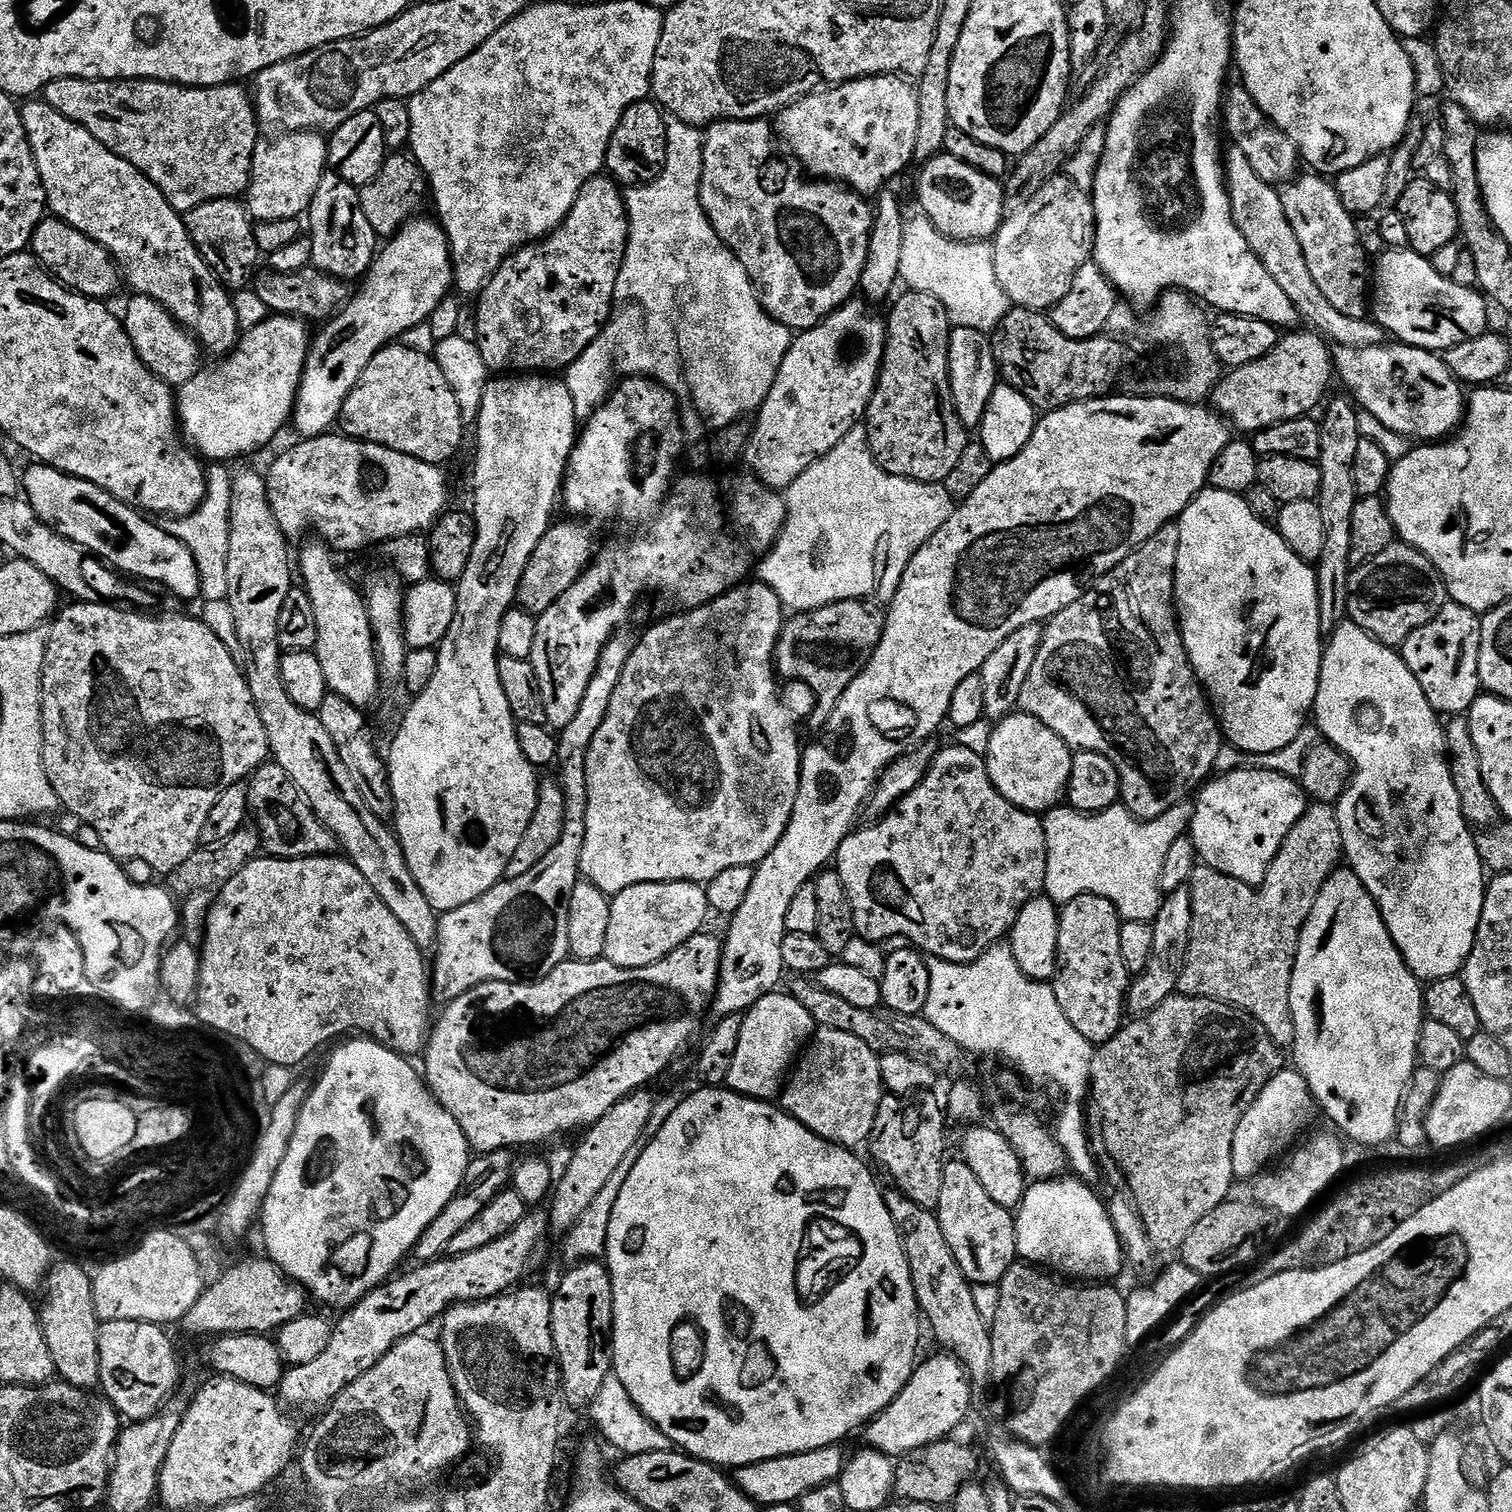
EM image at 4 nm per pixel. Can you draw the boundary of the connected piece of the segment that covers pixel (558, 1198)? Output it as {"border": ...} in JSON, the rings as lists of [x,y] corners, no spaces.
{"border":[[[648,1090],[630,1093],[624,1100],[610,1106],[610,1110],[606,1110],[606,1114],[602,1114],[602,1118],[598,1118],[598,1122],[594,1122],[592,1127],[581,1135],[584,1137],[581,1138],[580,1145],[573,1150],[564,1173],[561,1176],[559,1173],[550,1197],[549,1227],[553,1231],[567,1233],[593,1205],[594,1198],[601,1193],[614,1170],[621,1164],[622,1158],[642,1135],[642,1130],[650,1119],[650,1112],[656,1105],[656,1100],[650,1093]]]}

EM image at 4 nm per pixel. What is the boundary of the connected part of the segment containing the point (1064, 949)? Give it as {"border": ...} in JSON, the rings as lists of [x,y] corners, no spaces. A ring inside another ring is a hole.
{"border":[[[1101,896],[1074,898],[1059,909],[1058,915],[1060,925],[1052,992],[1074,1030],[1093,1046],[1099,1046],[1119,1034],[1126,1020],[1130,973],[1120,945],[1122,921],[1115,906]]]}

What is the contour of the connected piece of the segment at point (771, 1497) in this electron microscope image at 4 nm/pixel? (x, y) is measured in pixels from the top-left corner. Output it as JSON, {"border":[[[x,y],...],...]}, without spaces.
{"border":[[[833,1446],[831,1448],[823,1448],[822,1450],[810,1450],[802,1454],[766,1458],[766,1462],[754,1462],[750,1466],[742,1466],[735,1469],[734,1483],[738,1486],[738,1490],[742,1490],[742,1494],[746,1494],[756,1505],[763,1506],[765,1509],[770,1506],[778,1506],[779,1504],[796,1504],[804,1496],[808,1496],[811,1491],[839,1481],[840,1472],[844,1469],[846,1459],[846,1452],[843,1452],[842,1449],[843,1447]]]}

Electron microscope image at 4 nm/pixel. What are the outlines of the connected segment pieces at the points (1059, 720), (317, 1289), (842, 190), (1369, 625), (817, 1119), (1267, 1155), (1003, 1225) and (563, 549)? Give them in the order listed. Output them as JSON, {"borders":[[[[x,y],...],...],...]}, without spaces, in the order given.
{"borders":[[[[1173,522],[1162,526],[1162,530],[1154,534],[1154,538],[1150,538],[1140,548],[1135,548],[1118,567],[1110,570],[1091,585],[1084,596],[1078,598],[1078,602],[1074,602],[1074,606],[1066,606],[1066,610],[1062,610],[1057,616],[1047,621],[1040,638],[1038,658],[1034,658],[1034,666],[1030,666],[1030,674],[1026,674],[1026,683],[1022,685],[1018,705],[1019,711],[1038,718],[1042,726],[1050,726],[1050,730],[1054,730],[1054,734],[1058,734],[1058,738],[1062,738],[1062,742],[1066,742],[1069,748],[1081,752],[1097,752],[1111,760],[1119,772],[1121,803],[1140,820],[1153,820],[1160,817],[1166,810],[1181,803],[1187,797],[1186,794],[1192,790],[1194,792],[1213,773],[1216,757],[1224,745],[1220,723],[1207,697],[1207,692],[1201,686],[1196,671],[1189,662],[1184,637],[1178,627],[1178,613],[1174,601],[1179,537],[1179,523]]],[[[348,1038],[344,1042],[341,1048],[331,1049],[333,1052],[329,1054],[316,1085],[314,1083],[311,1085],[306,1102],[300,1111],[298,1126],[290,1138],[286,1158],[282,1158],[282,1166],[278,1166],[274,1174],[270,1194],[265,1198],[262,1209],[267,1259],[273,1260],[291,1280],[301,1284],[315,1303],[317,1300],[328,1308],[340,1308],[339,1310],[353,1308],[359,1300],[366,1298],[366,1294],[379,1288],[401,1267],[399,1264],[410,1256],[424,1231],[438,1218],[438,1214],[442,1214],[442,1210],[446,1210],[450,1198],[458,1194],[470,1159],[468,1139],[466,1134],[462,1134],[462,1126],[458,1126],[458,1122],[454,1122],[449,1112],[432,1097],[423,1075],[417,1069],[415,1072],[405,1057],[372,1038]]],[[[767,119],[758,120],[719,120],[717,124],[709,124],[704,132],[704,157],[702,158],[702,182],[700,183],[700,201],[704,203],[706,214],[722,242],[729,250],[735,252],[742,262],[748,277],[756,285],[760,293],[760,304],[782,326],[793,330],[807,330],[818,326],[831,312],[837,312],[843,304],[857,295],[862,278],[862,270],[866,266],[866,250],[870,250],[870,230],[872,229],[873,205],[860,193],[851,188],[837,184],[831,180],[806,178],[803,166],[796,153],[780,139],[775,127]]],[[[1394,542],[1382,550],[1382,554],[1374,554],[1370,562],[1353,567],[1348,577],[1348,620],[1366,630],[1378,642],[1389,646],[1402,646],[1414,630],[1422,630],[1426,622],[1430,622],[1449,603],[1448,587],[1444,585],[1442,574],[1417,548],[1403,542]]],[[[817,1027],[779,1093],[779,1107],[818,1138],[849,1150],[859,1149],[859,1144],[871,1141],[874,1118],[878,1118],[878,1106],[886,1095],[880,1060],[878,1053],[854,1034]]],[[[1281,1070],[1274,1073],[1270,1082],[1266,1082],[1266,1086],[1250,1106],[1250,1110],[1242,1114],[1242,1122],[1238,1122],[1238,1130],[1234,1130],[1236,1180],[1251,1181],[1261,1175],[1273,1162],[1279,1161],[1289,1151],[1288,1144],[1297,1143],[1296,1136],[1292,1132],[1302,1131],[1311,1122],[1312,1108],[1314,1112],[1312,1092],[1308,1088],[1308,1083],[1300,1079],[1299,1072]]],[[[949,1159],[944,1165],[942,1198],[938,1198],[938,1206],[935,1211],[944,1218],[945,1216],[960,1216],[956,1220],[956,1228],[951,1229],[949,1227],[946,1233],[949,1248],[966,1280],[973,1286],[979,1286],[979,1284],[999,1285],[1000,1279],[1006,1274],[1006,1270],[1010,1270],[1010,1266],[1017,1263],[1018,1260],[1016,1254],[1016,1222],[1013,1213],[1009,1209],[998,1206],[998,1202],[994,1202],[994,1198],[990,1198],[990,1194],[986,1194],[982,1182],[978,1182],[978,1178],[974,1178],[974,1170],[970,1170],[970,1166],[966,1166],[963,1159],[955,1159]]],[[[568,518],[565,524],[553,523],[546,530],[542,542],[534,550],[530,562],[526,566],[526,574],[522,574],[522,582],[516,591],[516,599],[519,607],[525,612],[539,618],[558,598],[578,582],[578,578],[588,569],[588,565],[594,559],[594,547],[592,548],[592,532],[587,528],[587,523],[576,518]]]]}

